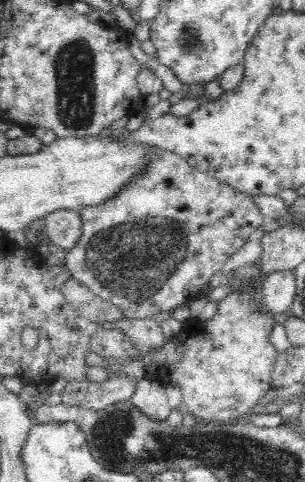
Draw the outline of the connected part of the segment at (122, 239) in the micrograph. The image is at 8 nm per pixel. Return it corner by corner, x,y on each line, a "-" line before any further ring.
150,146
150,168
146,174
142,174
140,180
128,184
127,188
114,199
105,203
102,207
87,207
79,212
84,217
84,228
82,228
82,236
76,242
74,248
70,248
62,255
62,263
64,267
71,273
71,278
77,280
80,284
87,286
92,292
95,292
100,298
112,301
116,306
122,308
124,318
137,319
151,317
153,314
167,311
171,313
177,307
183,304
189,304
190,301
202,296
204,286
209,284
210,278
226,266
226,262
246,244
248,236
254,230
264,224
264,216
259,204
255,200
254,195
248,195
244,192
236,191
233,186
220,182
217,178
210,176
208,173
202,172
200,169
194,168
184,158
174,154
173,152
162,150
156,146

